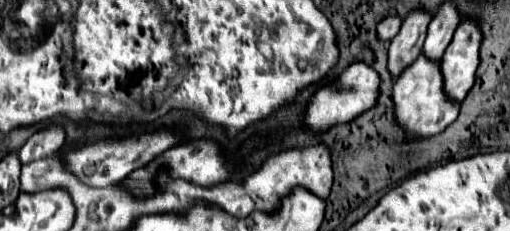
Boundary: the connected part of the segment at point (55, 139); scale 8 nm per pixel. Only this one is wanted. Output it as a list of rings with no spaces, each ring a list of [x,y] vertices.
[[[50,126],[46,130],[40,130],[40,132],[32,134],[28,138],[28,142],[20,148],[20,152],[18,152],[20,164],[26,166],[34,160],[52,156],[62,144],[64,144],[64,130],[60,126]]]

